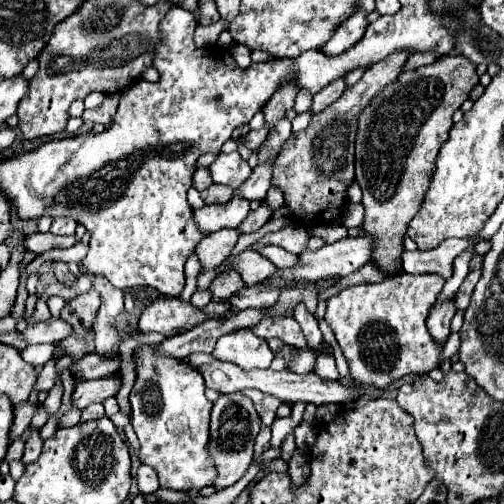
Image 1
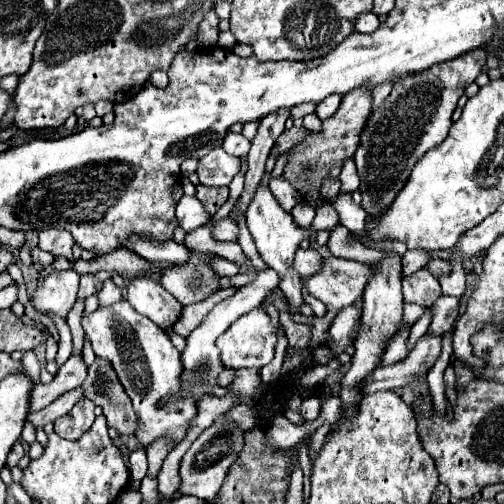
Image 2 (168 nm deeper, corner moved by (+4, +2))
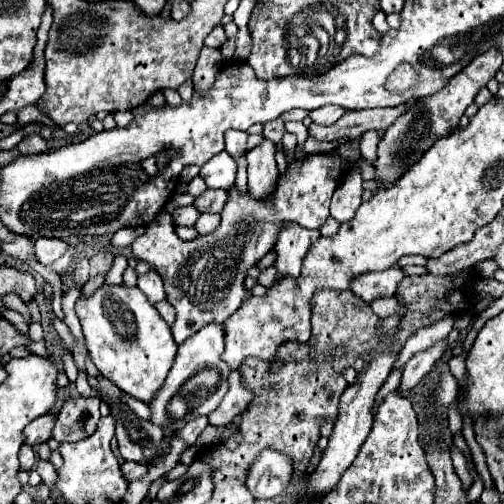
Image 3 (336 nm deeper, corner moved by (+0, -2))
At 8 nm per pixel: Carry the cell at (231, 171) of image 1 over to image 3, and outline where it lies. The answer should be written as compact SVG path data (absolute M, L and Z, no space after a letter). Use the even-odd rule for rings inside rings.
M220 152L200 168L200 178L212 188L230 188L236 180L236 162L228 152Z

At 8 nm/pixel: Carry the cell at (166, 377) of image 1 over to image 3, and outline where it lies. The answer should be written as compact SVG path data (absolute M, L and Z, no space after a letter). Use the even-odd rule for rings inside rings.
M102 284L90 298L80 298L74 310L84 330L88 354L100 374L136 400L150 404L164 384L178 350L170 326L154 304L138 286Z

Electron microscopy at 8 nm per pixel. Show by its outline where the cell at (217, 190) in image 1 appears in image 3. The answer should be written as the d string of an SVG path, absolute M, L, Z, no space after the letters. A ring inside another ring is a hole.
M206 188L196 200L194 200L194 208L198 212L220 212L226 204L226 190L214 190L214 188Z

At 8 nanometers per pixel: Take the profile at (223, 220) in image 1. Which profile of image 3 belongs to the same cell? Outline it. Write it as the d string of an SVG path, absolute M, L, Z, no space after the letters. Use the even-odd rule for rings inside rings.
M182 206L172 212L172 218L176 226L194 226L194 222L198 220L198 210L194 206Z

